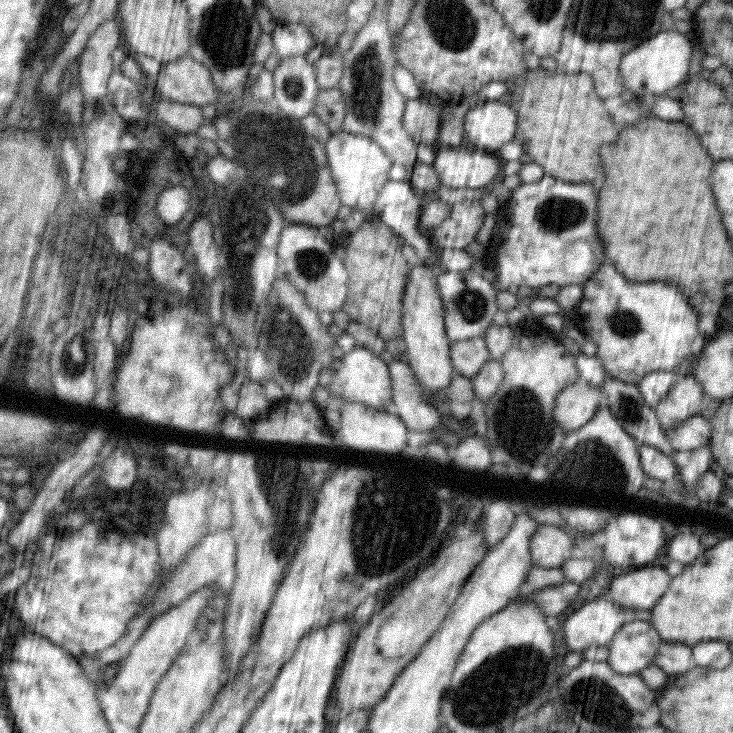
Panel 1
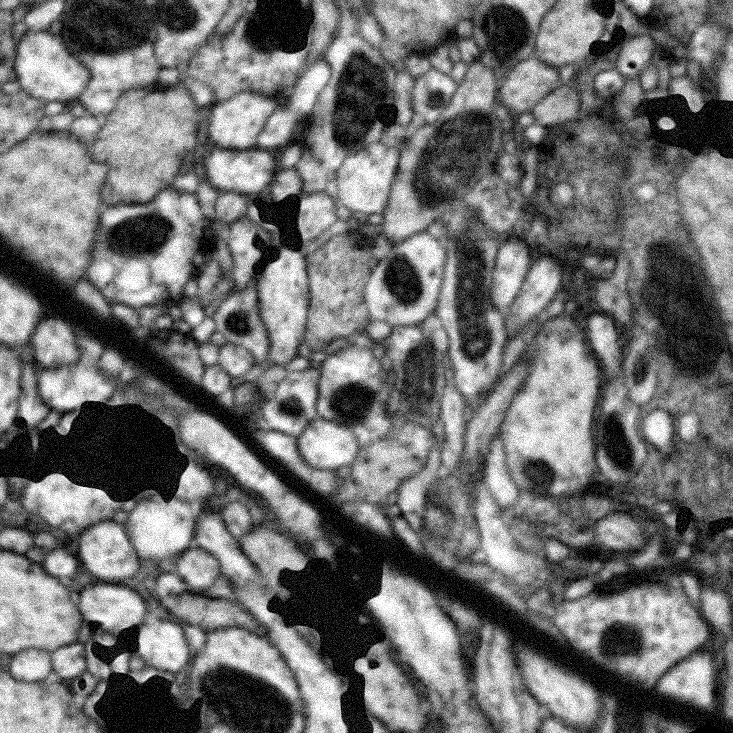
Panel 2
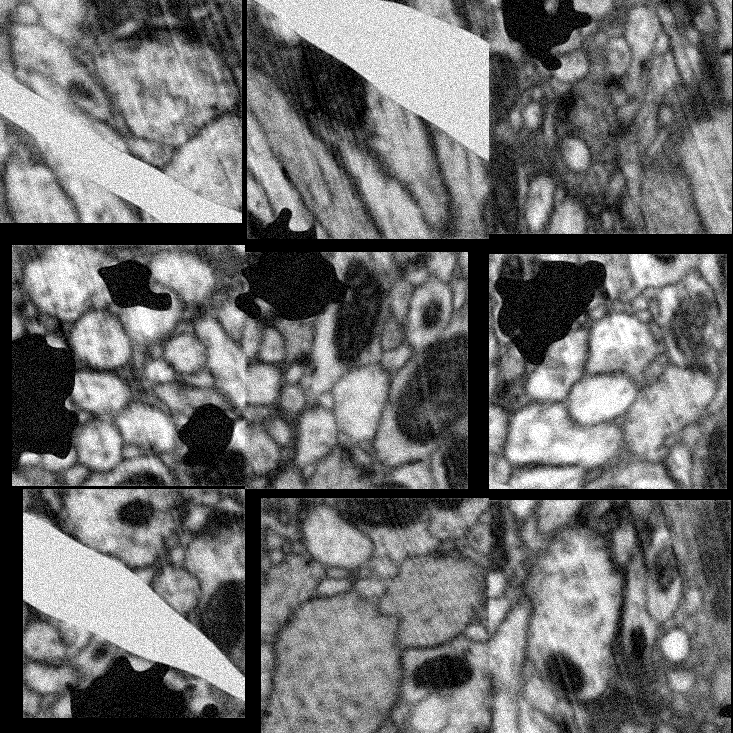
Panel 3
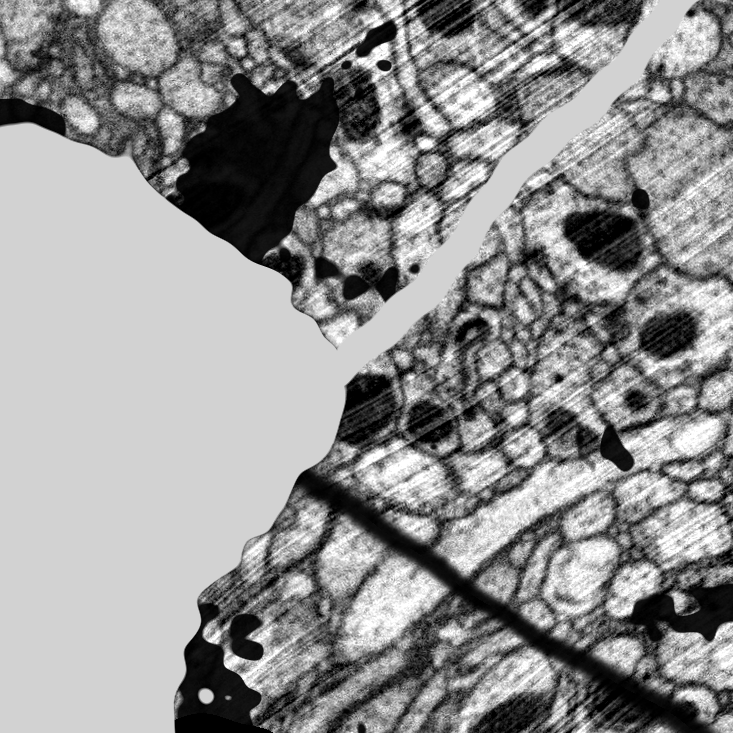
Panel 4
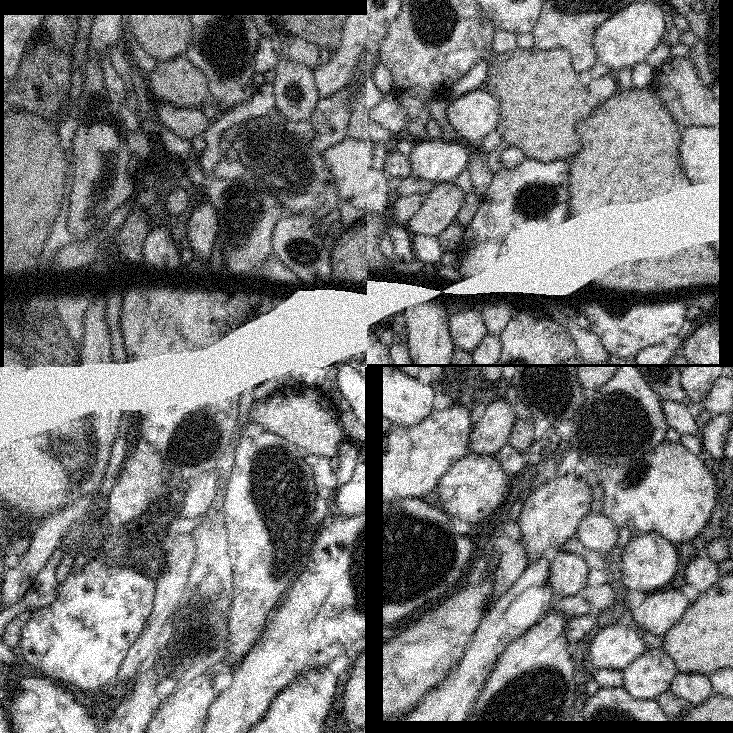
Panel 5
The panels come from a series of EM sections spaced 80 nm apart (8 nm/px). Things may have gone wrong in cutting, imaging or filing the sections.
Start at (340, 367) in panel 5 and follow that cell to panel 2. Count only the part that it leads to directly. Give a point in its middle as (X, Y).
(326, 446)

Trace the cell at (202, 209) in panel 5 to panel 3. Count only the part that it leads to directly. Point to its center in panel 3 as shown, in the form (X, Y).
(541, 191)

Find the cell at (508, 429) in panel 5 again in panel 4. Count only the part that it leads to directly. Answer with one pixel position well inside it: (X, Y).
(526, 448)

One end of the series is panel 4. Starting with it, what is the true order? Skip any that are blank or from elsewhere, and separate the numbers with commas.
4, 2, 3, 1, 5

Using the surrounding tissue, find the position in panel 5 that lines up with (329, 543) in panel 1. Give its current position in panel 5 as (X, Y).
(328, 573)

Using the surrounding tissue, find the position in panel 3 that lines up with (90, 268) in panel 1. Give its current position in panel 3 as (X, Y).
(646, 221)

